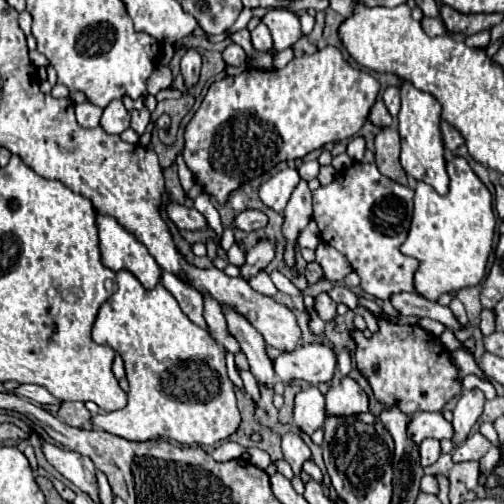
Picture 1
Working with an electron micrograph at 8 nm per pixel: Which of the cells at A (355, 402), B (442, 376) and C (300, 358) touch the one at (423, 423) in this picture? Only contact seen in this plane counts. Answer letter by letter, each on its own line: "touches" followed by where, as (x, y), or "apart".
A: apart
B: touches (427, 411)
C: apart

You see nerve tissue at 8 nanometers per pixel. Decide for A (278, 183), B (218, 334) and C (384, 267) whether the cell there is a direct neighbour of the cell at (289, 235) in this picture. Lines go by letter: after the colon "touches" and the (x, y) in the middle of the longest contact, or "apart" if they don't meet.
A: touches (291, 194)
B: apart
C: touches (312, 204)

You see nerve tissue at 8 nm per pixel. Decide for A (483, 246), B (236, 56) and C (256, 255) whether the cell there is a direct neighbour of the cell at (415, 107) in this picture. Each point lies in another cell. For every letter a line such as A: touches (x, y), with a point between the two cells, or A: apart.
A: touches (433, 187)
B: apart
C: apart

